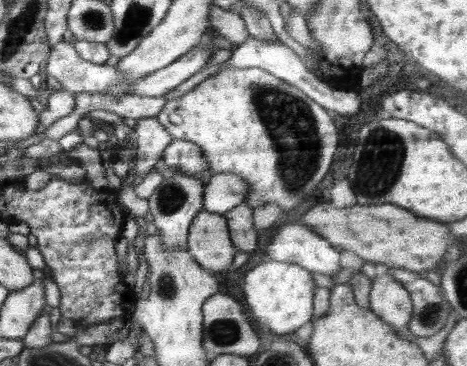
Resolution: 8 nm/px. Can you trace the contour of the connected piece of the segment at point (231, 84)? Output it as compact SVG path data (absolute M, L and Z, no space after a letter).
M221 66L215 73L212 73L209 79L205 79L203 83L195 87L193 90L183 94L177 100L169 100L163 109L156 115L159 123L171 134L172 139L183 139L196 143L204 153L204 158L208 161L209 176L215 174L235 174L242 177L248 184L248 195L246 201L254 209L256 205L268 203L276 203L283 211L297 207L307 195L311 195L311 191L317 187L317 183L325 177L327 167L333 163L333 157L337 153L337 131L333 125L333 119L327 115L327 111L323 111L322 105L315 103L314 99L309 99L307 94L297 89L295 86L289 85L285 81L274 77L266 69L260 67L250 68L234 68L233 66Z

